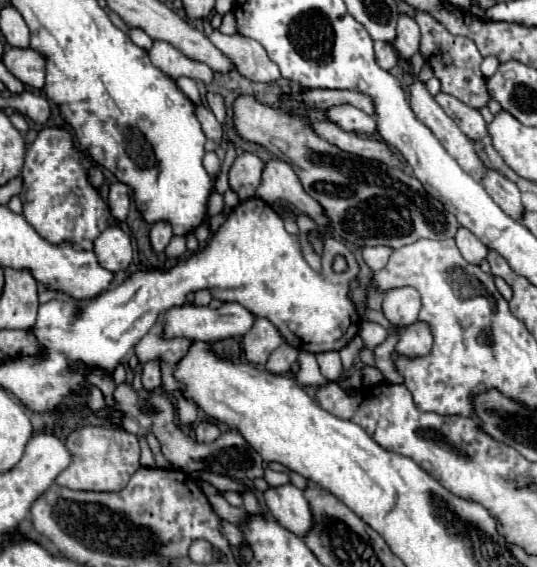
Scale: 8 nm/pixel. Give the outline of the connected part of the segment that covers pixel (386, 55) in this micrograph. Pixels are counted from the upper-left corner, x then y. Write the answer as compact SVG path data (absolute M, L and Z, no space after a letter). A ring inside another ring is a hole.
M376 41L376 43L374 43L374 51L376 51L378 65L380 65L382 69L390 71L390 69L394 69L394 67L398 65L398 57L396 57L396 53L394 53L394 49L392 49L390 43Z

